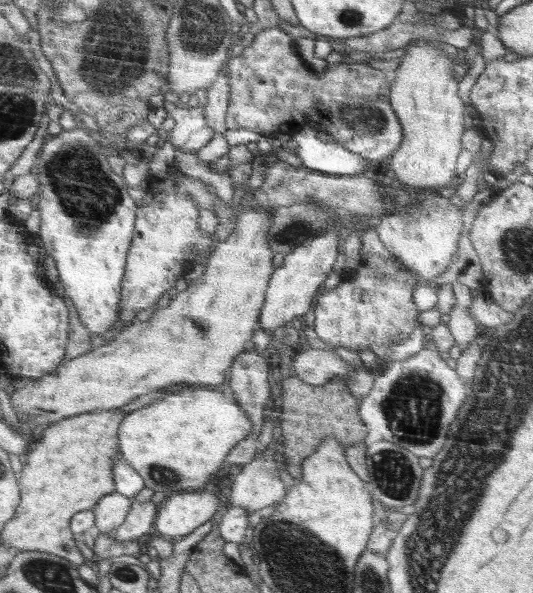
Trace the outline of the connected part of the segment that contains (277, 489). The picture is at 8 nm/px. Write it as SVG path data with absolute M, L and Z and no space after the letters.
M273 439L264 455L242 463L242 472L234 480L232 490L225 494L228 498L225 498L224 505L247 508L250 514L281 502L286 490L272 458L277 442Z

